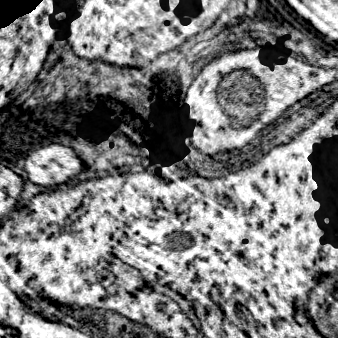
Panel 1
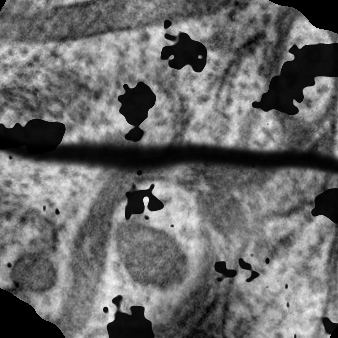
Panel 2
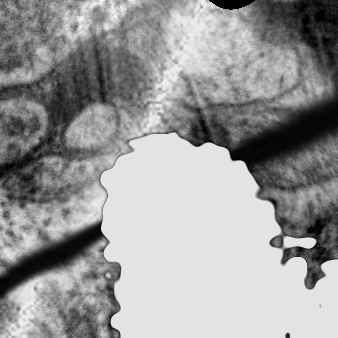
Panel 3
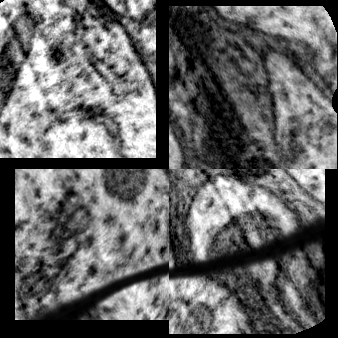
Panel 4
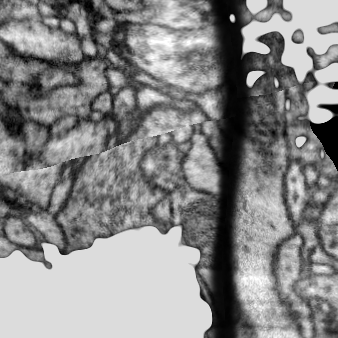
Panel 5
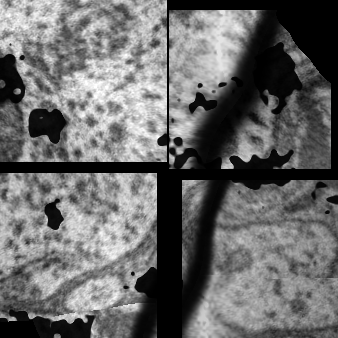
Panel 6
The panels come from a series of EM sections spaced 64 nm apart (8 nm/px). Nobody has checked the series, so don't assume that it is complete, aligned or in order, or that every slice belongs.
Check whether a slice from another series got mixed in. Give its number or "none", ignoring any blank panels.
5

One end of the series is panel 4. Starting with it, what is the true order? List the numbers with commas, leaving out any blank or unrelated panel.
4, 2, 1, 6, 3

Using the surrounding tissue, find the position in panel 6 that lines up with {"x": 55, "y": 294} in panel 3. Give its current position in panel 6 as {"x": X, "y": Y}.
{"x": 16, "y": 113}

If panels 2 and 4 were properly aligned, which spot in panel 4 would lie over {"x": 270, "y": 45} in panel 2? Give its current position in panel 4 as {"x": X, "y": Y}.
{"x": 88, "y": 8}

